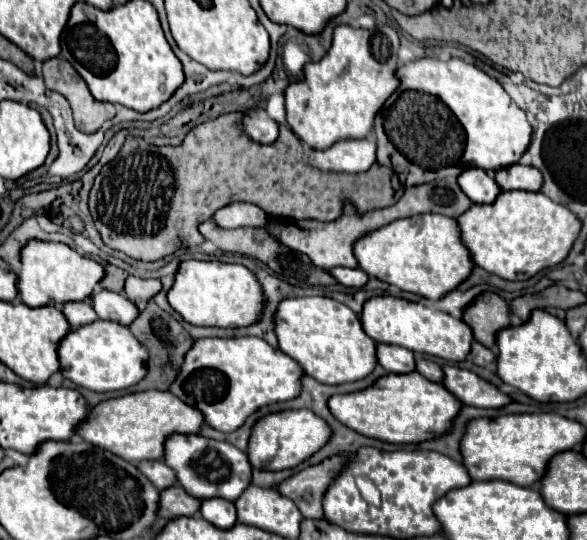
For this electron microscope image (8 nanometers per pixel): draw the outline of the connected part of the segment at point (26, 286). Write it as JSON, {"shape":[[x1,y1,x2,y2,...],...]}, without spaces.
{"shape":[[30,240,22,250,22,272,18,276,18,290,24,304,32,308,56,306,64,302,80,302,92,296,94,286,106,276,104,266,92,258,80,256,74,248,56,242]]}

